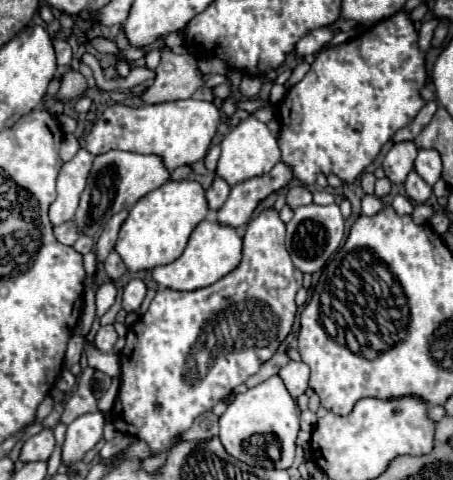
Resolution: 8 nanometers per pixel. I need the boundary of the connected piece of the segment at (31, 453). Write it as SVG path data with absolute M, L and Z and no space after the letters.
M43 429L41 433L29 437L21 449L19 459L23 463L33 463L33 461L47 461L55 449L55 437L53 429Z

